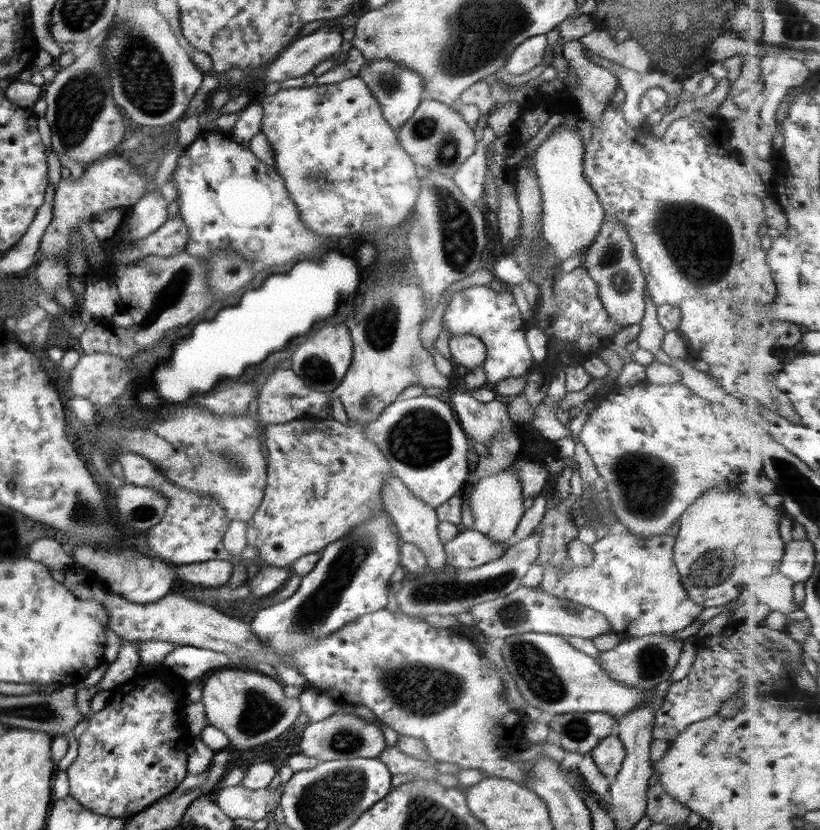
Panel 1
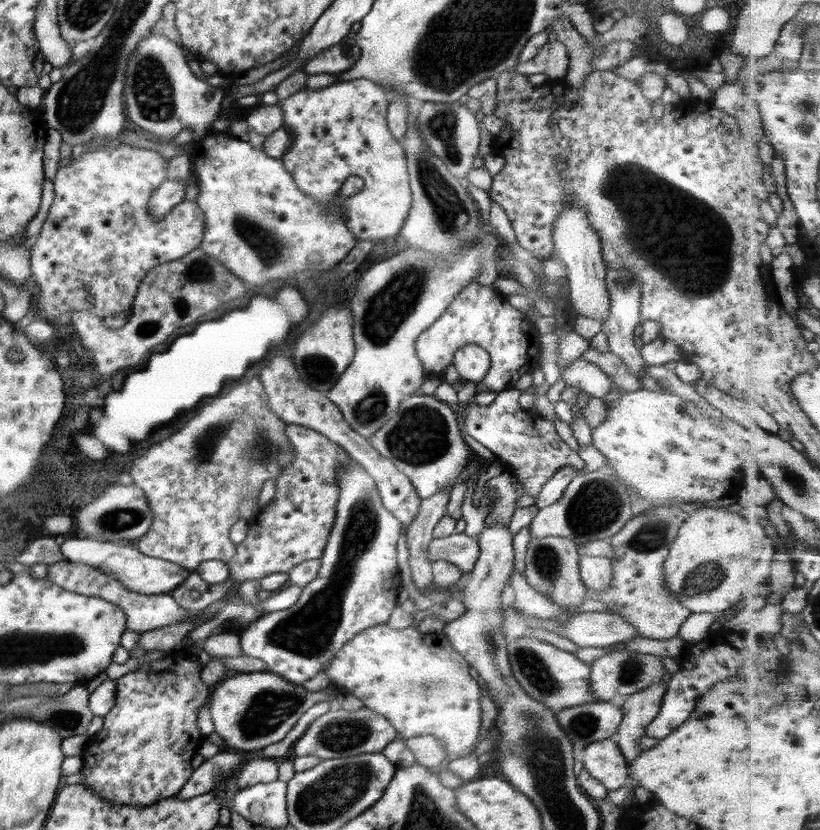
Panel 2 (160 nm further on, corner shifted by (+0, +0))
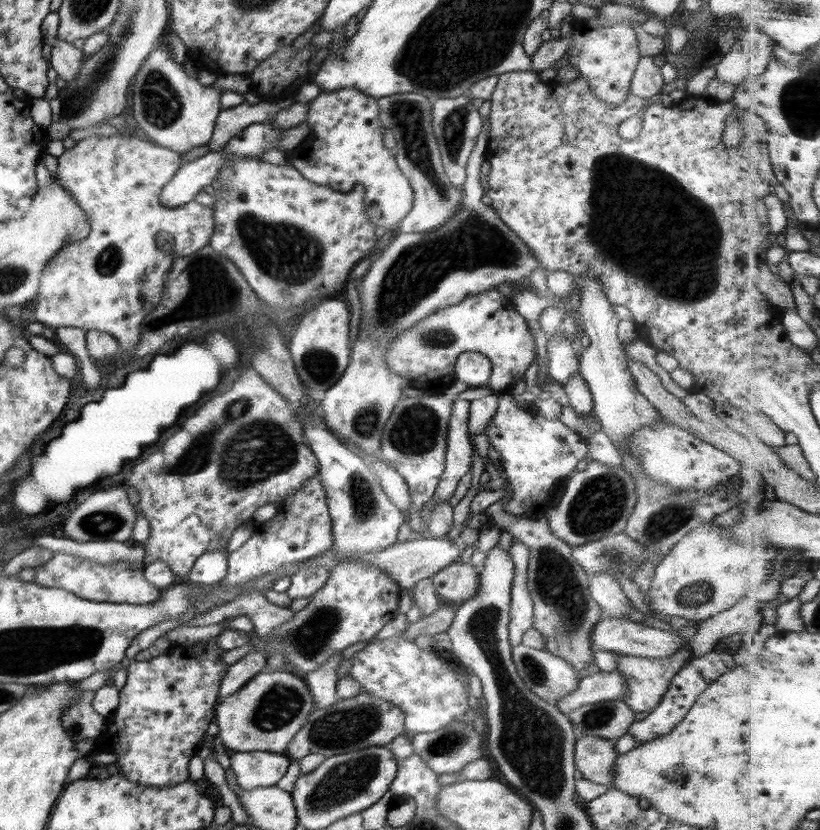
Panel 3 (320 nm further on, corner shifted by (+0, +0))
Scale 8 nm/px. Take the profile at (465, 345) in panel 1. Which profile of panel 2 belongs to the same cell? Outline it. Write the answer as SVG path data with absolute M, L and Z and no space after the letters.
M465 345L453 355L453 365L461 379L475 383L487 380L491 358L480 346Z

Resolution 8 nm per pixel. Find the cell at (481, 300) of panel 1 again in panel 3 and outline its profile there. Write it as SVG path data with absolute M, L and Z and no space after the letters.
M497 289L474 294L455 305L438 309L397 335L396 340L383 354L387 366L392 372L403 376L410 386L433 394L444 393L456 379L455 364L463 352L479 352L489 358L492 363L492 376L489 378L488 388L493 392L509 392L518 381L523 380L524 372L537 355L527 320L516 310L511 294Z

